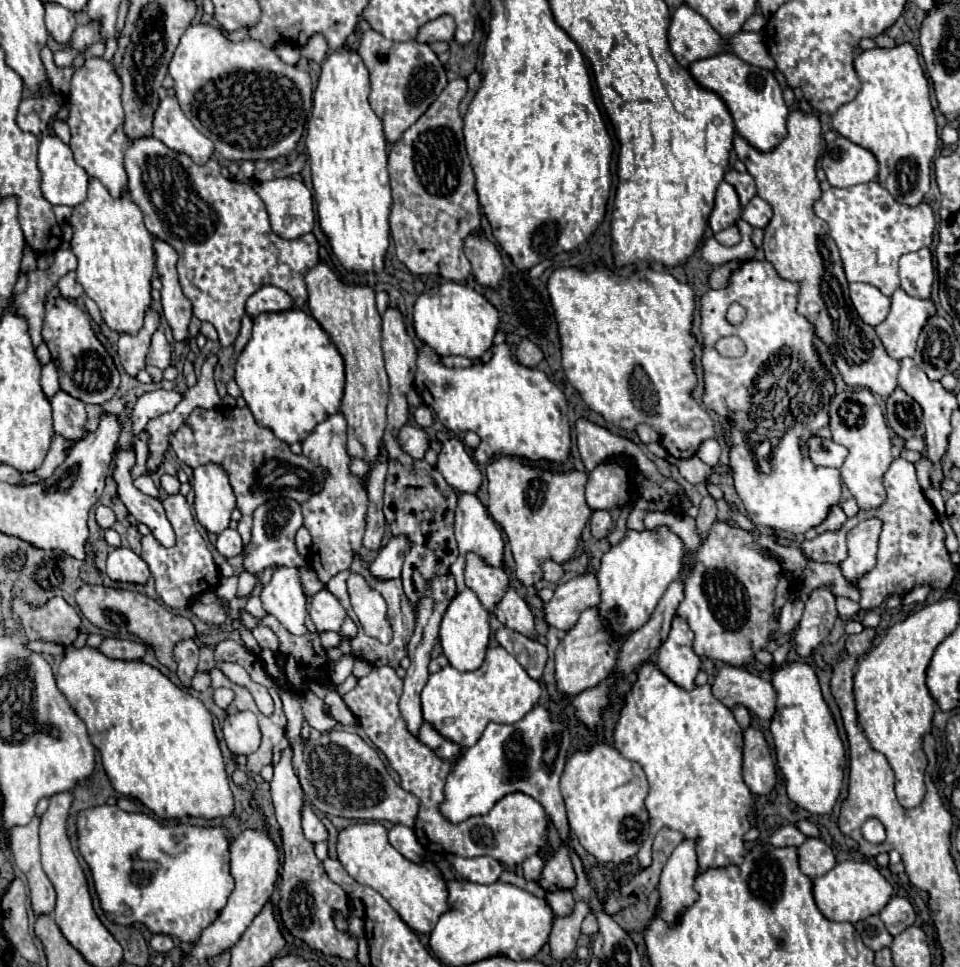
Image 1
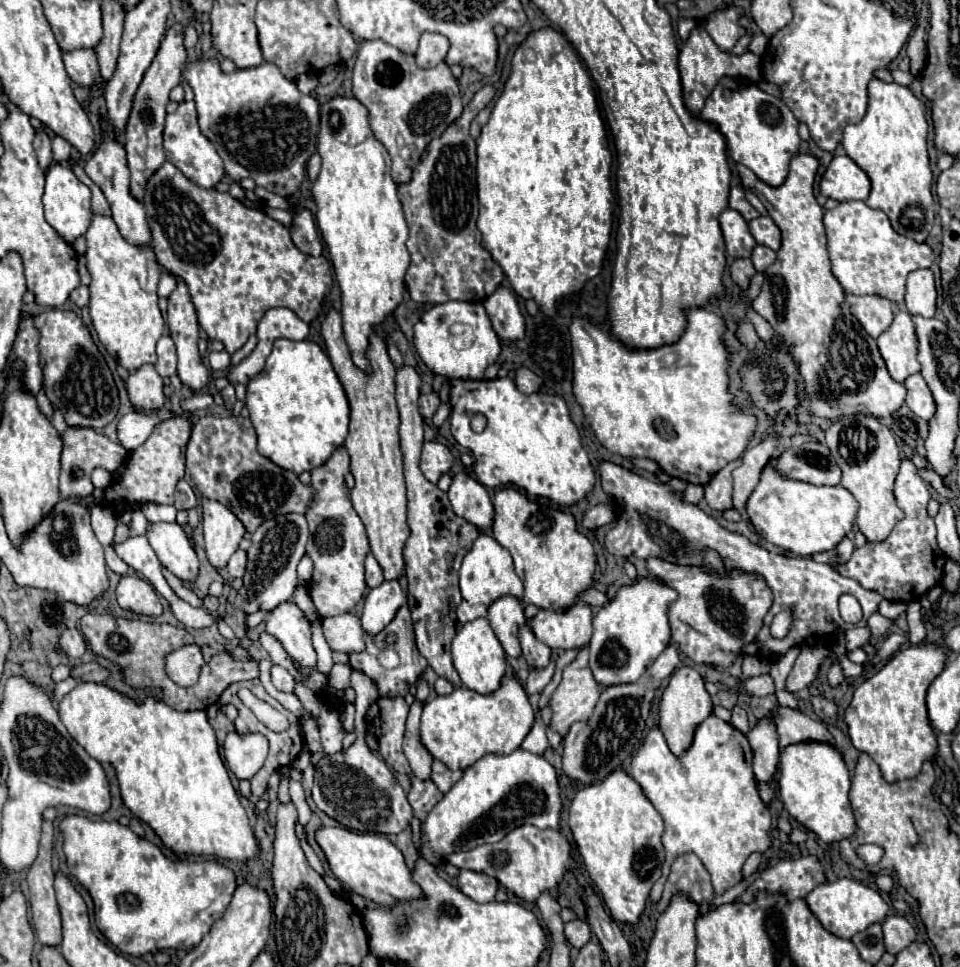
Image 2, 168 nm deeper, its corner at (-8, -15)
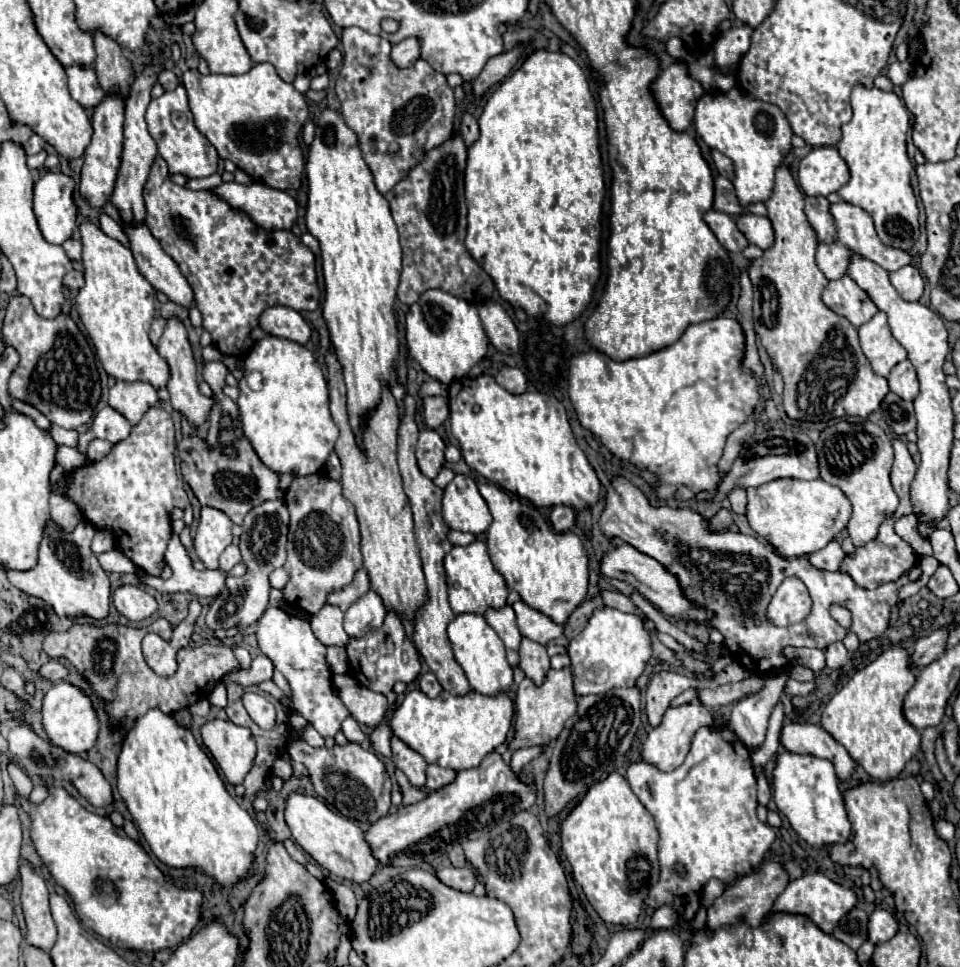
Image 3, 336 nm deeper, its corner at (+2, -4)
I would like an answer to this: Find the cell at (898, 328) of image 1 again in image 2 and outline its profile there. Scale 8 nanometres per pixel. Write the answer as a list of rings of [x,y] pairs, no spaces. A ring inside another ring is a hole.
[[[896,311],[892,325],[878,337],[878,347],[892,379],[902,383],[908,375],[920,371],[920,363],[916,359],[918,337],[908,311]]]

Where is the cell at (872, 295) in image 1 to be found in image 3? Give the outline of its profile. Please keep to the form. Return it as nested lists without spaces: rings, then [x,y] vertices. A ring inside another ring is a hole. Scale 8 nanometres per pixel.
[[[848,276],[830,280],[822,290],[822,300],[830,310],[850,320],[856,328],[868,322],[878,312],[878,308],[870,304],[866,292],[862,292],[862,288],[858,288],[858,284],[854,284],[854,280],[850,280]]]

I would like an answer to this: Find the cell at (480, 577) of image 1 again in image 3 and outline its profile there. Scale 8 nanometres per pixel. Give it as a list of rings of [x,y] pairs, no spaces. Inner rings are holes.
[[[506,604],[504,608],[500,610],[494,610],[490,608],[486,614],[484,614],[486,622],[496,630],[496,634],[502,638],[504,646],[506,646],[506,654],[508,654],[508,662],[512,666],[518,666],[520,664],[520,640],[522,640],[522,634],[516,626],[516,618],[514,618],[514,610],[510,604]]]

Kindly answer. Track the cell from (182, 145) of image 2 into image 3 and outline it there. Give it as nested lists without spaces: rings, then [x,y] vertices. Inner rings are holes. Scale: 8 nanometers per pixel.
[[[180,84],[172,92],[164,92],[160,98],[152,100],[146,112],[148,130],[156,140],[158,154],[166,160],[170,174],[184,174],[188,178],[206,178],[218,170],[218,152],[216,148],[198,132],[192,122],[192,112],[188,108],[188,96]]]

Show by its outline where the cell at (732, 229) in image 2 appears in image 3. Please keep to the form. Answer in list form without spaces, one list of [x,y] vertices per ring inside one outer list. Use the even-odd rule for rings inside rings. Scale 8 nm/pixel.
[[[706,212],[704,214],[706,224],[710,226],[710,230],[714,232],[714,236],[718,238],[718,242],[728,250],[728,252],[742,252],[748,246],[748,240],[744,238],[744,234],[736,228],[734,220],[722,212]]]

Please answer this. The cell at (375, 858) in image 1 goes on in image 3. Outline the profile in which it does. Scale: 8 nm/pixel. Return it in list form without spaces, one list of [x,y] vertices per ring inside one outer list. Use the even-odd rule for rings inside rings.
[[[290,792],[286,798],[284,820],[292,832],[294,842],[302,846],[302,850],[308,852],[320,866],[324,866],[328,872],[336,874],[338,878],[346,878],[360,884],[374,874],[378,860],[370,856],[370,848],[366,848],[366,842],[362,840],[360,826],[330,810],[316,796]]]

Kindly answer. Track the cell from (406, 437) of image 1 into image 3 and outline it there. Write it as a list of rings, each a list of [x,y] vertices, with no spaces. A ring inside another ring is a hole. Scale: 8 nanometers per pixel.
[[[426,428],[420,432],[418,436],[418,444],[416,444],[416,460],[418,466],[422,470],[424,476],[428,478],[436,478],[438,472],[444,466],[444,440],[440,438],[438,432]]]

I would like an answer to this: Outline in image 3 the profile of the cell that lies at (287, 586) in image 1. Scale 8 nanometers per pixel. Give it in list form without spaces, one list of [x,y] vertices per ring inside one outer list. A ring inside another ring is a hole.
[[[270,606],[264,612],[262,620],[258,622],[256,638],[258,638],[260,650],[272,660],[274,668],[278,668],[288,680],[292,688],[294,712],[302,714],[324,738],[336,736],[336,732],[340,730],[340,724],[344,722],[346,716],[350,716],[350,712],[346,710],[346,706],[342,704],[342,700],[332,688],[332,682],[330,682],[332,672],[324,660],[326,646],[312,634],[308,620],[302,622],[300,618]]]

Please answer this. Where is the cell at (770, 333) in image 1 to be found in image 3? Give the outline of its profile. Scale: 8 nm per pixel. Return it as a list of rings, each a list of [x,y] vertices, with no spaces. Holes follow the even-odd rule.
[[[774,480],[762,488],[748,488],[746,518],[750,528],[784,558],[800,558],[822,550],[848,524],[850,500],[840,488],[824,480]]]

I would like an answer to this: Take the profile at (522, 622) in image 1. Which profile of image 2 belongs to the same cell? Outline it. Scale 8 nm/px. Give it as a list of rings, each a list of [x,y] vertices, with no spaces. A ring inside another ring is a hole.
[[[524,623],[520,627],[518,639],[520,639],[522,655],[524,655],[524,659],[528,661],[530,667],[546,667],[548,665],[548,661],[550,661],[550,647],[536,639],[536,635],[532,633],[528,623]]]

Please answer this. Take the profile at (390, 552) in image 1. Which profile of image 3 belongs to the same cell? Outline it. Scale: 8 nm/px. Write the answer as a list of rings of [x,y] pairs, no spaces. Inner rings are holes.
[[[368,590],[368,594],[364,594],[344,612],[344,630],[350,638],[364,638],[366,632],[382,626],[384,616],[386,608],[382,598],[374,590]]]

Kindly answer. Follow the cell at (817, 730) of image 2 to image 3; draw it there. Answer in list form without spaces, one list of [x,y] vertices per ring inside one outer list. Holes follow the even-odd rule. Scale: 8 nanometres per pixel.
[[[786,722],[782,728],[780,742],[794,754],[810,754],[816,758],[830,760],[840,782],[848,782],[852,778],[856,762],[850,758],[846,748],[842,748],[842,744],[838,744],[820,726]]]

